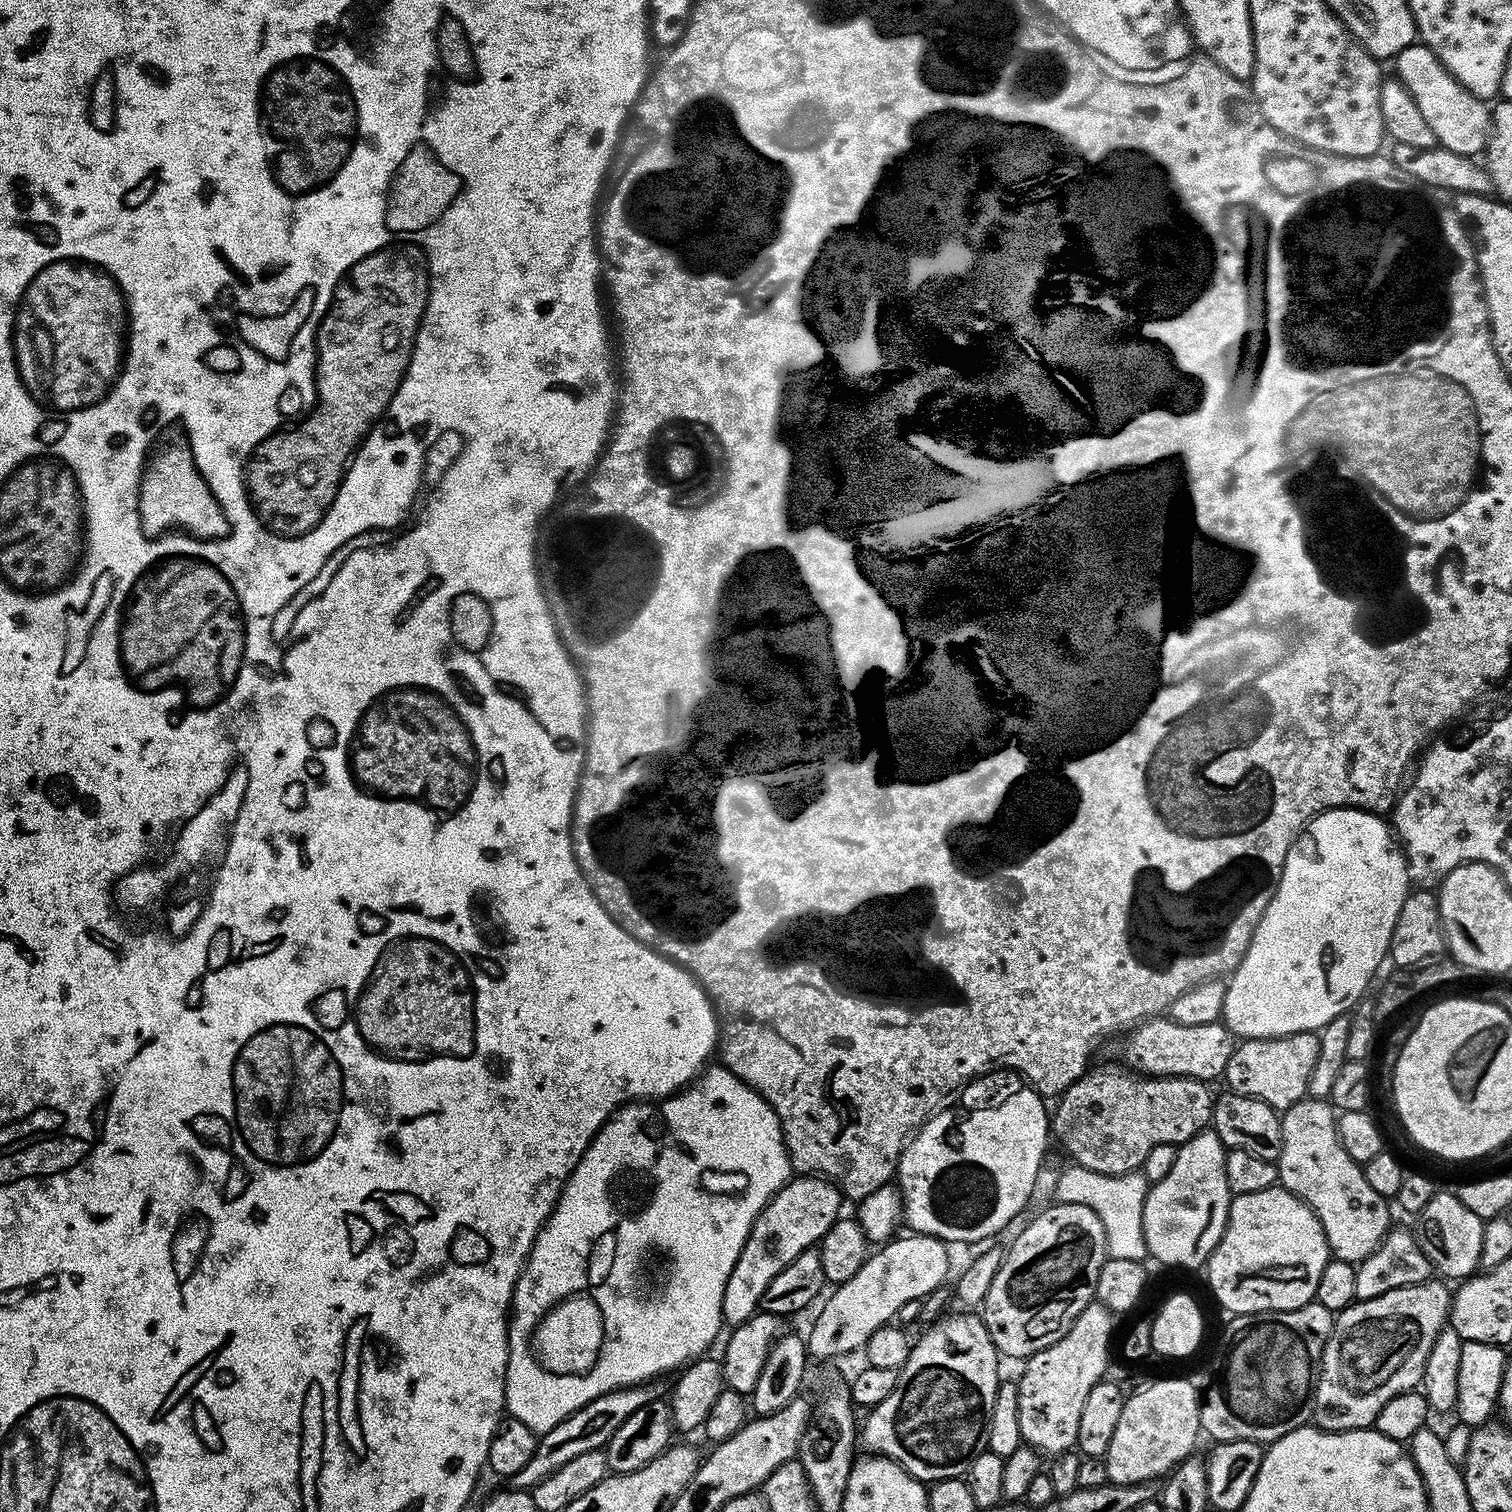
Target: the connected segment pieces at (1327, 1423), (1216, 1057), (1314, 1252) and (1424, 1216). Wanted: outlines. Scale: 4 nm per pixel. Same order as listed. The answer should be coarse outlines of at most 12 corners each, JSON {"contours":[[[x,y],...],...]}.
{"contours":[[[1436,1278],[1335,1313],[1310,1400],[1372,1428],[1421,1387],[1452,1292]],[[1149,1017],[1128,1035],[1143,1075],[1223,1075],[1236,1045],[1218,1020]],[[1281,1186],[1233,1196],[1208,1256],[1232,1316],[1315,1301],[1323,1226]],[[1437,1190],[1414,1235],[1441,1277],[1481,1267],[1485,1221]]]}

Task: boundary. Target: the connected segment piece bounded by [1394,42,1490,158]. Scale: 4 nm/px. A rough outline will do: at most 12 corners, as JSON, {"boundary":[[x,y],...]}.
{"boundary":[[1426,45],[1394,57],[1439,147],[1485,147],[1490,116]]}

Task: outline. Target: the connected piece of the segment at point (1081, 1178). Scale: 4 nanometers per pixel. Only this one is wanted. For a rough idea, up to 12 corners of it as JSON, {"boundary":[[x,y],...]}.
{"boundary":[[1071,1166],[1055,1199],[1095,1211],[1108,1255],[1143,1261],[1143,1173]]}

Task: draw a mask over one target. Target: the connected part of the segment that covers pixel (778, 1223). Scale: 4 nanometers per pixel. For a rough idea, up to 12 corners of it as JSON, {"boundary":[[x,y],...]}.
{"boundary":[[797,1175],[753,1222],[722,1294],[725,1325],[816,1248],[841,1189]]}

